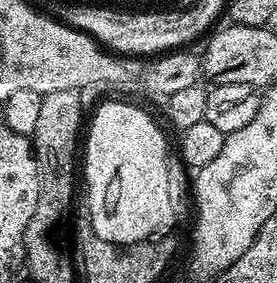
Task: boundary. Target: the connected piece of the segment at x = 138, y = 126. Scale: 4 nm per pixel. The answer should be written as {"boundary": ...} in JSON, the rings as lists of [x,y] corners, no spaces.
{"boundary":[[[103,103],[92,119],[90,116],[85,131],[85,151],[86,147],[87,156],[81,159],[81,175],[87,178],[90,234],[125,248],[150,240],[171,207],[167,139],[154,117],[131,103]]]}

